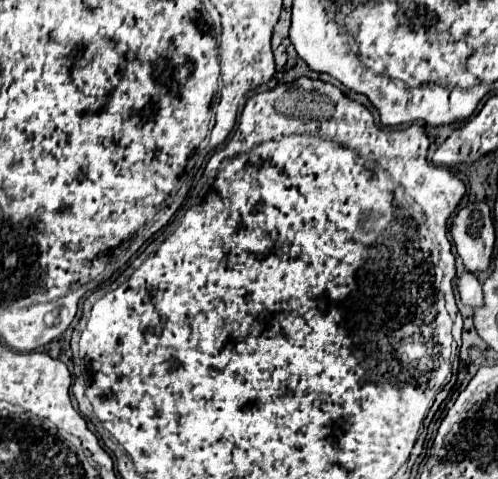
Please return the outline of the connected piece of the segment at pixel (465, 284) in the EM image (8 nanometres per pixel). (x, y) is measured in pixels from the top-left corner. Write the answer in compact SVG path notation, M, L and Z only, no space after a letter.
M470 271L460 273L456 277L456 291L468 307L480 307L482 305L482 285L480 285L476 273L470 273Z

